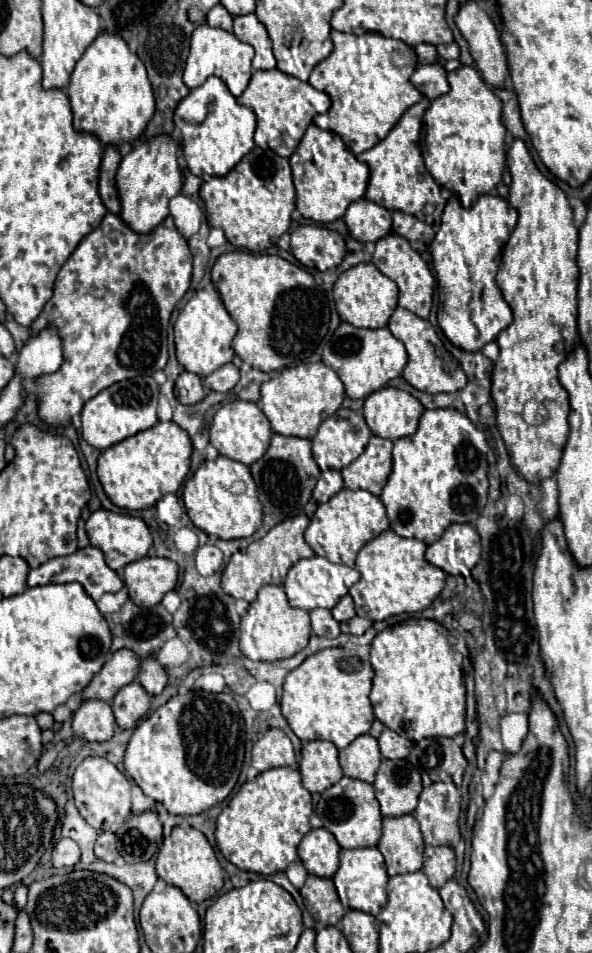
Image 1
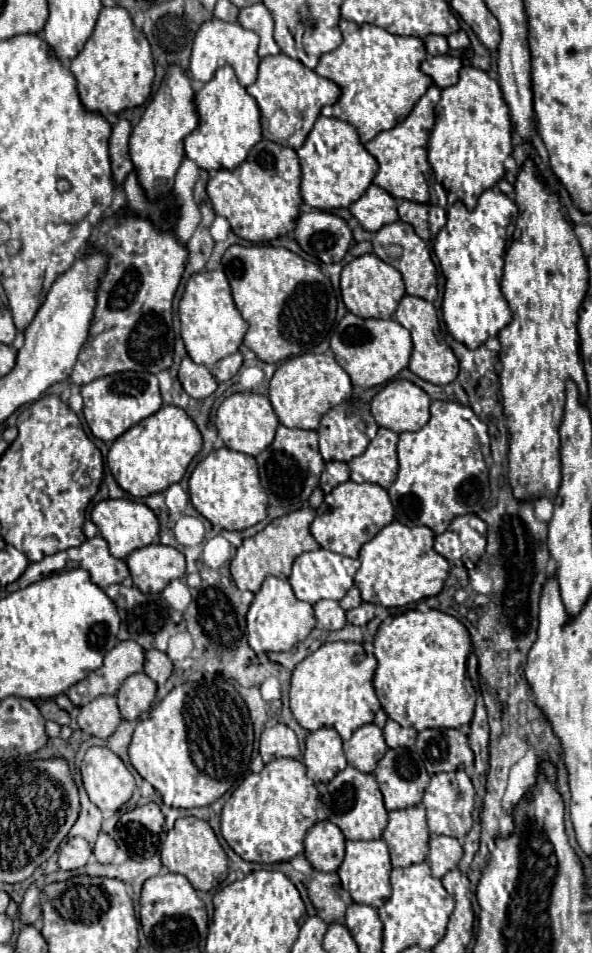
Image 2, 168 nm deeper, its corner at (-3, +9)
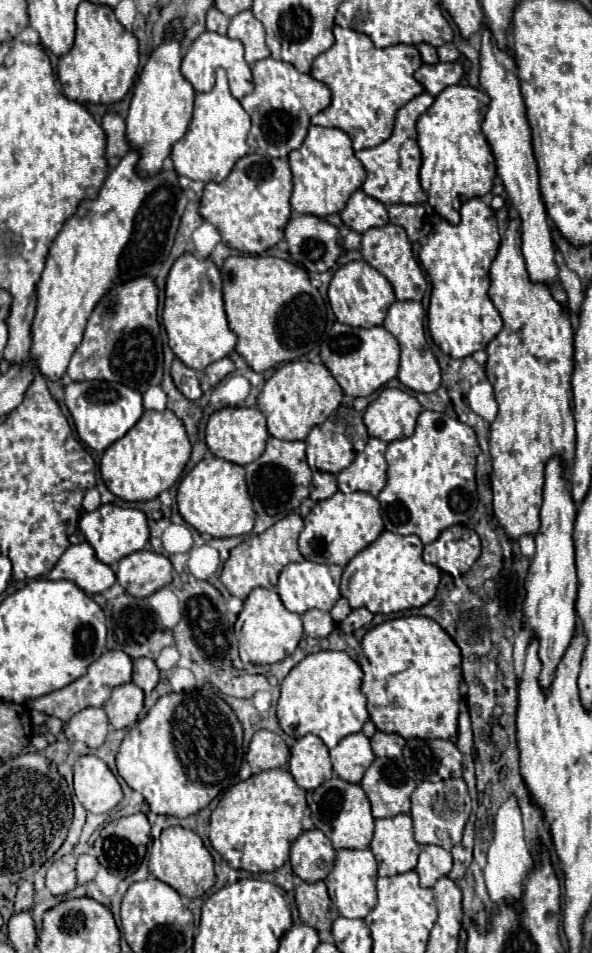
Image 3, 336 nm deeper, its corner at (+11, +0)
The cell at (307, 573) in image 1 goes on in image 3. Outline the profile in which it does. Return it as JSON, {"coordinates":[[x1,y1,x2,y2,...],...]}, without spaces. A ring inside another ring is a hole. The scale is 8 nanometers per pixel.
{"coordinates":[[309,560,303,562,295,562,295,564,287,564,283,568,283,572,279,574,279,584,277,584,277,594,281,598,281,602,285,604,287,610,295,612,295,614,303,614,311,608,319,608,329,612,333,608,333,604,341,598,339,594,339,580,341,580,341,566,327,566,327,564,315,564]]}

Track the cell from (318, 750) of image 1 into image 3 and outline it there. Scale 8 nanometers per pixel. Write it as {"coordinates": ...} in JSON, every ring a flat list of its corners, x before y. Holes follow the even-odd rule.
{"coordinates":[[307,734,297,740,290,750,289,772,299,788,311,792,333,776,329,750,315,734]]}

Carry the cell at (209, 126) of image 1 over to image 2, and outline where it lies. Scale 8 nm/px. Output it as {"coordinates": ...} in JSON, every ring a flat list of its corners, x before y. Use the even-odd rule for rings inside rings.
{"coordinates":[[225,65,201,91,197,91,195,103,199,127,185,139,185,157,205,171,239,167,249,151,261,141,261,115,255,99,239,85,235,71]]}

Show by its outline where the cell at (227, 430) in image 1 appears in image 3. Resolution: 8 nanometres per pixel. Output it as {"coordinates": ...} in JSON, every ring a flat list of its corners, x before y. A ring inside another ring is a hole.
{"coordinates":[[229,406,213,412,207,422,207,448,213,456,223,458,227,462,247,466,249,462,257,460,261,452,265,450,265,440,269,438,265,416,257,408,245,408,245,406]]}

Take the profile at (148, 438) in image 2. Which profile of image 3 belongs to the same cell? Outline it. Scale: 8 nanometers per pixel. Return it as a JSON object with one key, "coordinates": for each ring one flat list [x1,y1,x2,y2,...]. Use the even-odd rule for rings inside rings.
{"coordinates":[[147,410,123,438,113,442,105,450,99,470,109,492,119,496,121,500,153,500,159,496,159,492,169,490,177,482,189,456,191,442,185,434,185,426,181,424,181,420,171,410]]}

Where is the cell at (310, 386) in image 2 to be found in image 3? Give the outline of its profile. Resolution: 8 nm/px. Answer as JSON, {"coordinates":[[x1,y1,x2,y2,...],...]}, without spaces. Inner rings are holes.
{"coordinates":[[287,362,265,382,257,398,257,408,267,418,269,434,279,440,305,440,309,430,327,420,341,404,343,390,323,364]]}

